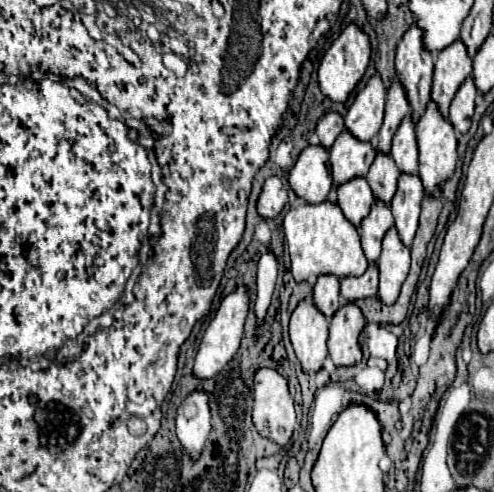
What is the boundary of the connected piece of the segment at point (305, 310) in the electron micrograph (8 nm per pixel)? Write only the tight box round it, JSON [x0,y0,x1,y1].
[290,299,328,375]

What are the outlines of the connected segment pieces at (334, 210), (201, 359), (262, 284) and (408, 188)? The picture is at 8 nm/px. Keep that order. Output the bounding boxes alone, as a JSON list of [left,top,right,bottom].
[[282,199,368,283],[192,287,248,381],[256,255,276,325],[390,175,424,247]]

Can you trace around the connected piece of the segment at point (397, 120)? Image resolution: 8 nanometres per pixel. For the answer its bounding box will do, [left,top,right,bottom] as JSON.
[374,81,410,155]

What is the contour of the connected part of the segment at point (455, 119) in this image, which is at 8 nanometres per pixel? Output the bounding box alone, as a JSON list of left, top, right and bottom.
[448,77,476,133]

